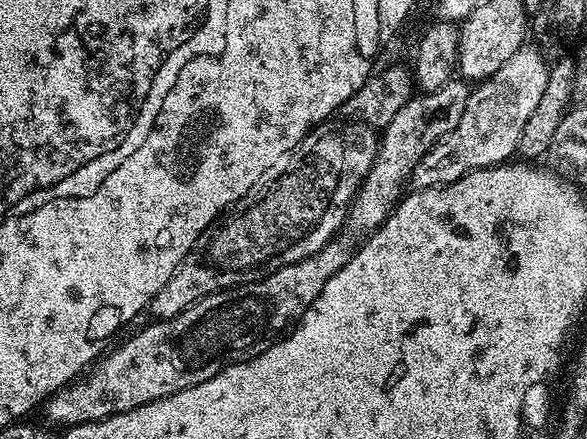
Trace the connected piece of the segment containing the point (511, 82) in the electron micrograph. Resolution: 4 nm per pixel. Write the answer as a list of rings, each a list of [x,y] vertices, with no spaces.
[[[525,43],[510,59],[501,63],[493,76],[472,88],[461,123],[457,123],[457,127],[453,127],[453,131],[449,131],[449,135],[438,141],[423,156],[421,163],[413,167],[409,181],[415,189],[436,189],[439,185],[448,185],[474,169],[502,165],[518,154],[525,123],[529,115],[533,115],[537,103],[545,95],[545,85],[549,83],[549,61],[542,55],[534,44]]]

